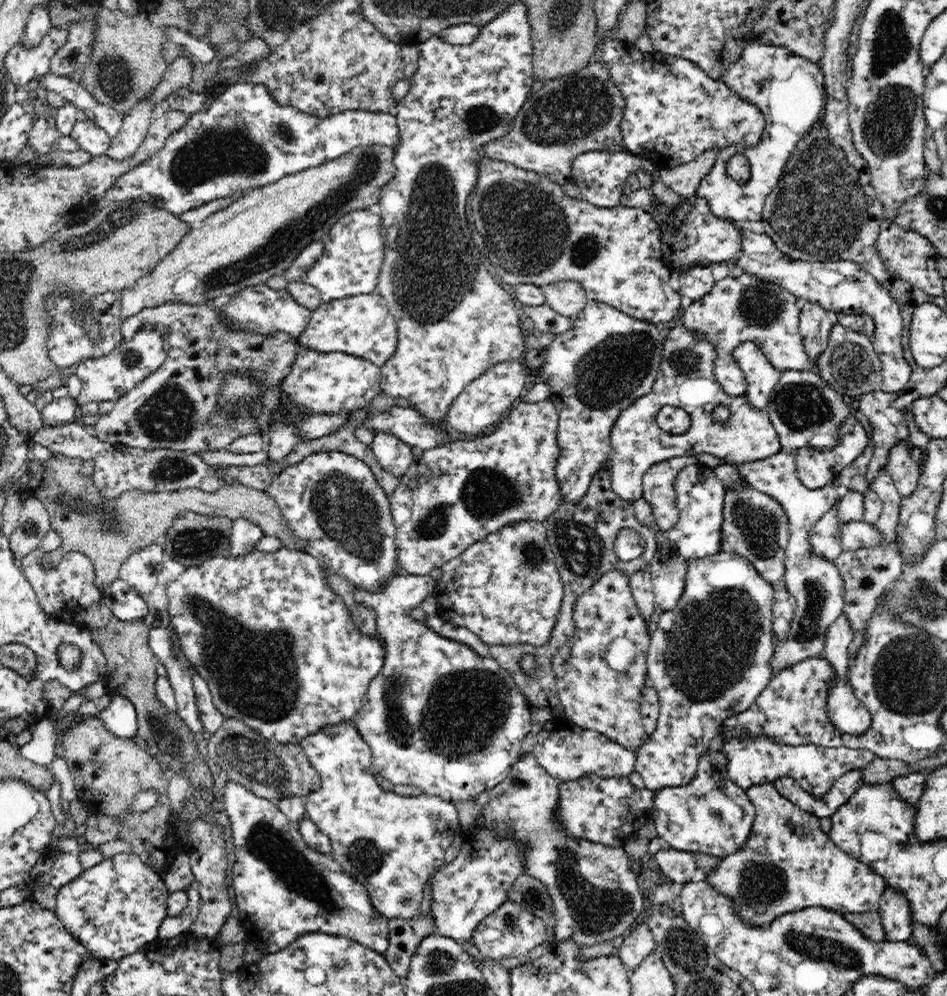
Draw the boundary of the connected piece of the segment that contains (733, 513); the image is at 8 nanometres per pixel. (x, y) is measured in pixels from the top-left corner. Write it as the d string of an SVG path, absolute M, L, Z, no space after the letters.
M742 485L740 490L725 487L725 490L721 551L747 558L760 577L779 587L785 578L785 550L790 536L788 519L783 507L751 485Z

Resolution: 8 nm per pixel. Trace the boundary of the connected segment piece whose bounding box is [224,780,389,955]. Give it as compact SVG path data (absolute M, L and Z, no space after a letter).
M228 782L224 788L224 808L232 822L234 864L232 888L238 908L238 919L247 931L245 943L250 943L263 954L276 953L287 948L303 935L321 932L344 936L370 948L379 955L389 950L389 920L375 911L366 887L344 872L331 855L314 850L301 835L296 825L279 809L276 802L256 796L237 782Z

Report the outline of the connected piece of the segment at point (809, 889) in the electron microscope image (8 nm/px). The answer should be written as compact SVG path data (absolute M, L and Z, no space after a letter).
M773 783L754 785L746 790L755 806L756 816L746 844L723 857L714 869L706 873L706 882L715 894L722 894L730 902L736 916L748 927L765 929L781 916L793 915L804 908L821 907L848 915L879 911L878 902L887 888L885 877L876 873L871 864L850 856L820 828L819 818L798 808L782 796Z

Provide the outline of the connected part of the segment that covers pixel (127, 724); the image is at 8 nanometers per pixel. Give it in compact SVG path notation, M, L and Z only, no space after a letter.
M113 694L108 708L98 712L96 717L105 721L105 727L114 736L131 737L137 734L138 714L132 701L124 696Z

